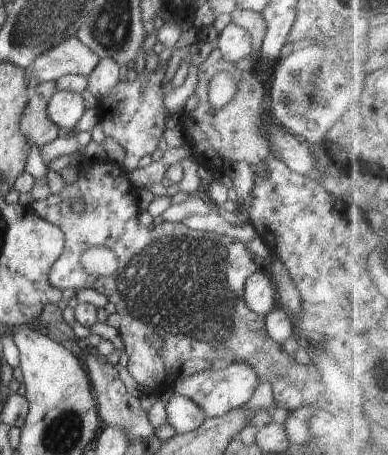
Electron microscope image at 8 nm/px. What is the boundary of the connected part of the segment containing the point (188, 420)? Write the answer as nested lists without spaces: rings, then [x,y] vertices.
[[[174,394],[165,406],[167,423],[176,430],[176,434],[184,434],[196,430],[206,419],[206,413],[192,399]]]

